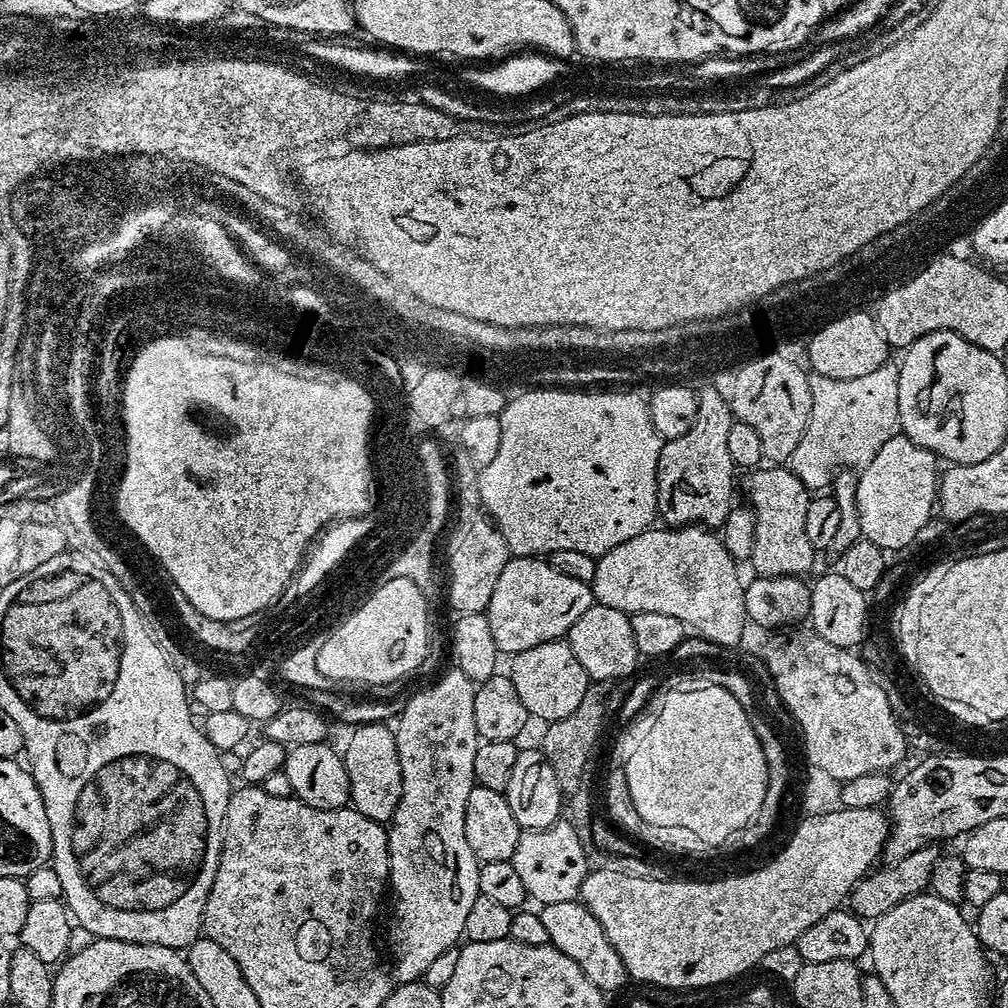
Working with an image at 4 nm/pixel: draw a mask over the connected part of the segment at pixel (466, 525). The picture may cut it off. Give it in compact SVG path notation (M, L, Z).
M487 515L468 516L456 528L448 544L448 604L453 613L484 612L494 592L494 582L510 559L508 543Z

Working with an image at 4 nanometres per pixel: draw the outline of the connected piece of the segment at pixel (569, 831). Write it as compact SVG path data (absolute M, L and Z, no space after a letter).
M560 818L548 828L521 831L511 861L529 897L543 906L550 902L570 902L579 897L582 882L590 871L587 856L574 824Z

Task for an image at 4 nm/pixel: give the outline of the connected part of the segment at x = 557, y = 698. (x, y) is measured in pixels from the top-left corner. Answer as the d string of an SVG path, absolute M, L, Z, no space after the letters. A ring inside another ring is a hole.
M563 639L542 642L538 646L530 646L530 650L522 650L511 657L510 675L514 682L514 690L518 690L518 698L522 698L522 706L526 706L529 717L536 716L543 722L561 720L574 710L578 710L578 702L586 698L586 690L590 683L586 670L578 658L574 658L574 650Z

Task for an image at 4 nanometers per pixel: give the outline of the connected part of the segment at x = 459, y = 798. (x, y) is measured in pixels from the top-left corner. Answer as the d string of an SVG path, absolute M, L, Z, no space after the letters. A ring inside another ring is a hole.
M429 683L426 694L418 690L414 702L406 702L406 716L398 716L394 724L396 749L402 766L402 794L394 810L388 830L388 879L390 892L396 895L396 917L388 940L392 943L392 956L396 959L394 976L401 984L420 980L426 966L447 948L453 947L464 934L466 914L474 906L478 890L480 864L466 842L466 806L476 784L474 754L478 737L474 726L474 694L476 684L468 688L468 708L452 708L452 700L444 700L444 692L436 692Z

